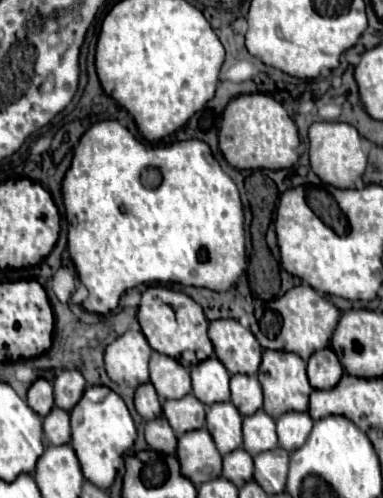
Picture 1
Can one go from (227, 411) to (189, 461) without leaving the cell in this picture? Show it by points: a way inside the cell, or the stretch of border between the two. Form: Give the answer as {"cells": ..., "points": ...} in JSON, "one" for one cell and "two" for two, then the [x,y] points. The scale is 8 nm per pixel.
{"cells":"two","points":[[206,427],[208,429],[208,432],[210,433],[210,436],[214,439],[218,452],[221,455],[223,455]]}

